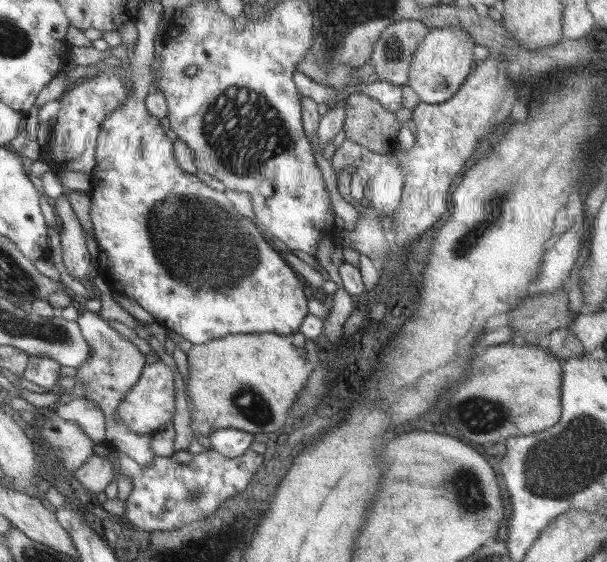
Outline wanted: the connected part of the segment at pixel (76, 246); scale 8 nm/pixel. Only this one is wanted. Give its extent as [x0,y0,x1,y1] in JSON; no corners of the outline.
[53,192,97,280]

